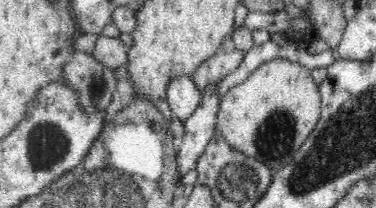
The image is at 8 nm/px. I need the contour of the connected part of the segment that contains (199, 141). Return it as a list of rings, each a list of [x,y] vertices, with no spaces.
[[[209,84],[203,90],[203,103],[189,119],[184,121],[183,135],[176,141],[177,178],[196,169],[196,161],[205,151],[207,144],[216,133],[217,111],[220,108],[220,97],[216,87]]]

